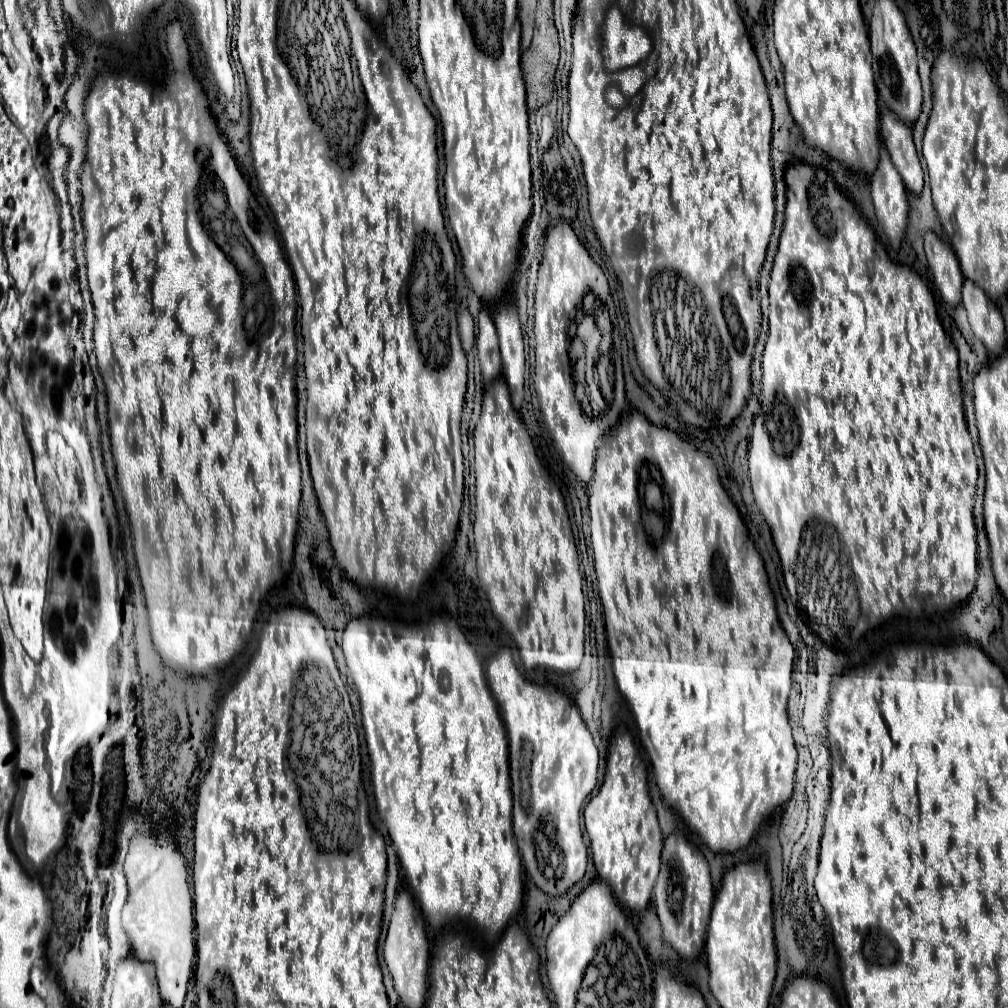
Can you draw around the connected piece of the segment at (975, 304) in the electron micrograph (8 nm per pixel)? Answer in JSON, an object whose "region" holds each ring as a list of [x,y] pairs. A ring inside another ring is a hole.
{"region":[[[965,280],[963,284],[963,306],[969,316],[973,334],[985,344],[989,354],[999,356],[1007,346],[1003,316],[997,306],[985,296],[983,288]]]}

